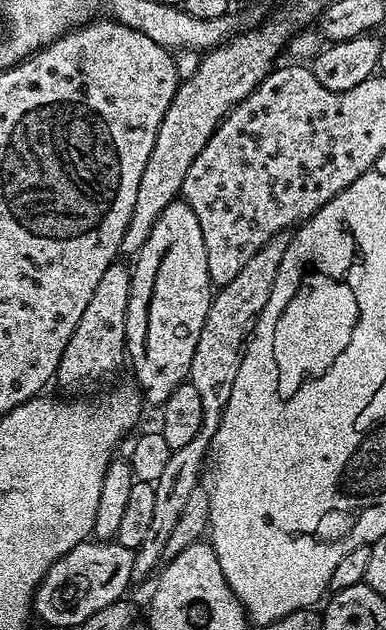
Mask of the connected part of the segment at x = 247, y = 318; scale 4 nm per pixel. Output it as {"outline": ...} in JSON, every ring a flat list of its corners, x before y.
{"outline":[[287,233,275,234,242,266,242,270,234,276,234,280,219,287,211,302,206,321,202,326,202,333,198,336,198,345,191,360,189,382,201,397,202,428,190,444,172,451,169,463,154,484,153,523,150,524,149,535,136,550,134,560,133,579,140,582,163,559,165,542,170,538,174,525,182,514,183,505,187,503,189,495,199,487,198,478,202,476,204,467,202,462,207,459,211,451,214,434,221,423,221,414,230,400,230,391,234,386,234,379,241,367,244,349,255,326,255,320,266,306,270,298,274,279,277,276,278,265,282,262,286,248,289,247,290,236]]}

